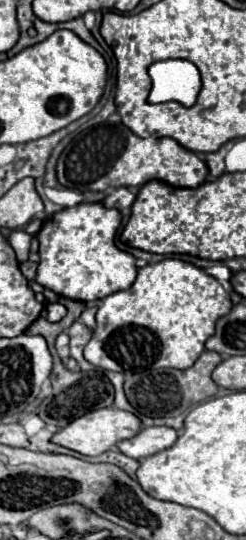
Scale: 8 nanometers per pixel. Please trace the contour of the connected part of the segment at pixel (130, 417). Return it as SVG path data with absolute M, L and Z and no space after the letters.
M105 407L105 409L97 409L97 411L89 411L83 417L75 419L73 423L69 423L65 429L57 431L53 435L53 443L63 445L67 449L73 449L81 455L101 455L105 451L109 451L111 447L115 447L119 441L131 439L135 437L139 431L143 429L143 423L137 415L129 413L129 411L121 411L117 407Z

